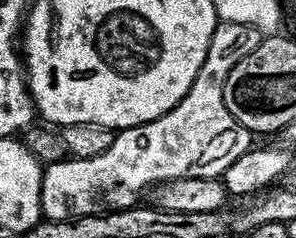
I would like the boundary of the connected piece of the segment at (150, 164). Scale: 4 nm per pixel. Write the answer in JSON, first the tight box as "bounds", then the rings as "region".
{"bounds":[41,20,263,220],"region":[[[226,20],[218,23],[217,29],[211,34],[211,42],[207,46],[207,58],[203,58],[203,66],[199,66],[199,74],[195,74],[195,82],[191,82],[191,86],[187,90],[187,94],[177,103],[174,108],[167,110],[167,114],[163,114],[159,118],[155,118],[146,124],[140,124],[134,128],[122,128],[116,133],[111,142],[111,146],[107,146],[107,150],[103,150],[103,154],[95,154],[95,158],[87,158],[86,160],[75,160],[72,158],[62,158],[46,163],[41,174],[41,214],[46,220],[70,220],[76,216],[86,216],[87,214],[99,214],[100,212],[112,212],[119,208],[132,208],[134,204],[142,199],[141,192],[148,193],[157,187],[158,184],[166,184],[172,180],[182,180],[183,178],[207,178],[215,180],[224,177],[227,166],[231,166],[235,162],[235,158],[239,158],[251,147],[251,133],[249,129],[243,127],[237,119],[231,114],[231,110],[227,110],[227,106],[223,102],[223,86],[227,82],[227,74],[231,74],[231,70],[235,70],[235,66],[239,66],[239,62],[243,62],[243,58],[247,58],[247,54],[251,54],[251,50],[255,50],[255,46],[259,46],[263,39],[263,33],[260,28],[244,24],[243,22],[231,22]]]}

